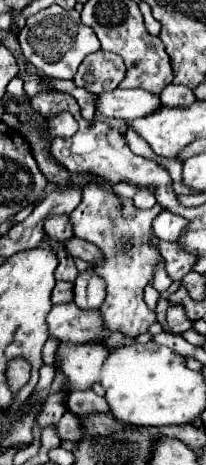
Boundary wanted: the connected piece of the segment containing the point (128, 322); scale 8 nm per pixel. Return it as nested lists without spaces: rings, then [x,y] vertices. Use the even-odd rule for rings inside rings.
[[[88,184],[82,192],[82,202],[70,214],[74,236],[96,244],[104,252],[104,262],[94,266],[94,270],[108,286],[100,312],[110,330],[122,330],[128,336],[138,336],[140,332],[148,332],[148,328],[156,322],[156,314],[144,302],[144,286],[152,280],[154,264],[160,260],[160,252],[148,246],[148,238],[154,236],[150,224],[160,212],[160,206],[154,206],[152,210],[138,210],[132,200],[116,196],[112,188]],[[134,240],[140,248],[134,248]]]

